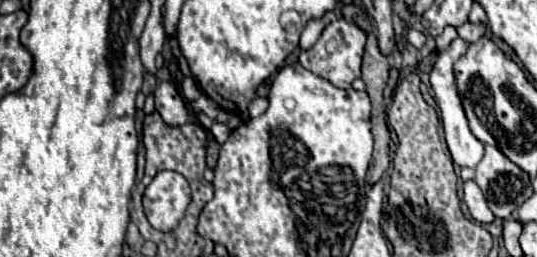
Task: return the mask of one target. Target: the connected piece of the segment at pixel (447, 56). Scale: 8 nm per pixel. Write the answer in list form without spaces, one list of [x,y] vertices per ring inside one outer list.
[[[456,37],[448,49],[444,49],[432,71],[430,71],[430,85],[432,85],[432,91],[434,91],[434,99],[436,99],[436,105],[440,107],[440,117],[442,117],[442,127],[444,127],[444,137],[446,137],[446,143],[448,143],[448,149],[452,153],[452,159],[456,165],[460,167],[476,167],[478,161],[482,159],[484,155],[484,145],[472,135],[472,131],[468,129],[468,121],[466,121],[466,115],[464,115],[464,109],[462,109],[462,101],[460,101],[460,95],[458,95],[458,89],[456,89],[456,79],[454,79],[454,61],[458,57],[464,55],[464,51],[468,49],[468,43],[460,37]]]

